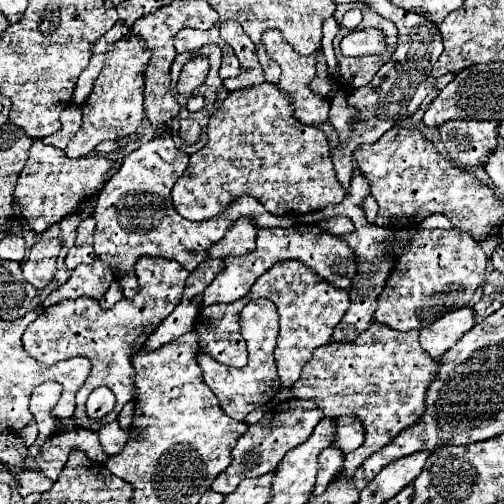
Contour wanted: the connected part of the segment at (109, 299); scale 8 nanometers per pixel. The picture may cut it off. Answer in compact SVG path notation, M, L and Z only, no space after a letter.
M111 283L111 287L107 289L107 293L101 297L101 301L99 301L99 305L103 307L103 309L111 309L119 299L123 299L123 289L119 287L119 283Z

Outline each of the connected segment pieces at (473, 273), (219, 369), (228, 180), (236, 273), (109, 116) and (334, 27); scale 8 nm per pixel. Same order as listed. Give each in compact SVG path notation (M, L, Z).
M415 229L379 295L375 319L397 331L423 329L441 315L465 307L483 283L485 267L487 257L469 233L459 229Z
M255 299L243 307L243 311L239 315L239 325L241 325L241 335L247 341L247 351L249 351L247 367L243 367L243 369L225 367L225 365L217 363L215 359L211 359L211 355L205 355L205 353L197 355L197 363L203 369L205 383L219 397L223 411L227 411L227 415L231 419L243 421L247 417L247 413L267 405L273 399L273 395L281 389L275 359L273 359L275 339L279 333L279 315L275 311L275 305L269 299Z
M261 83L249 89L233 91L223 107L215 111L207 125L207 145L191 155L191 163L177 179L171 197L179 215L193 221L207 221L223 213L237 197L255 197L265 209L279 217L301 217L309 211L319 211L331 203L341 203L345 189L335 177L331 163L331 147L325 133L313 125L303 125L293 117L291 95L281 93L277 85Z
M293 225L289 229L261 229L257 233L257 247L255 251L247 255L237 255L237 257L227 257L223 271L211 281L211 285L203 293L201 307L207 305L233 303L239 297L247 295L247 291L269 267L273 267L279 261L285 259L299 259L307 267L311 267L317 275L333 283L335 287L349 289L351 287L351 277L355 275L355 255L349 249L347 241L343 241L339 235L323 231L319 225Z
M135 37L129 41L117 41L109 51L107 51L107 63L103 71L99 73L95 87L85 101L83 109L83 125L75 133L75 137L69 141L65 155L71 159L79 159L89 155L101 141L113 139L121 141L129 135L133 135L141 121L143 121L143 67L147 67L151 59L151 51Z
M329 17L329 19L325 19L325 23L323 23L323 55L329 55L329 53L335 53L333 51L333 37L339 33L339 25L337 25L337 21L333 19L333 17Z

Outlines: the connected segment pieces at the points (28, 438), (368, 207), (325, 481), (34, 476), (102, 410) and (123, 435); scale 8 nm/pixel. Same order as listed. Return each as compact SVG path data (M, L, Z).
M31 421L27 427L23 427L21 431L17 431L17 435L25 439L25 445L27 447L31 447L35 443L35 439L37 439L37 427L35 427L35 423Z
M372 195L367 196L367 199L363 201L363 209L365 209L367 221L373 223L373 221L377 219L377 211L379 211L379 207L377 207L377 201Z
M327 447L327 449L321 451L317 481L315 481L315 487L313 487L313 493L311 493L313 497L321 495L327 489L327 485L331 483L331 479L335 479L335 475L339 475L341 465L343 465L343 453L339 449Z
M13 469L19 475L19 493L23 497L31 495L31 493L45 493L47 489L51 489L51 481L47 477L43 477L41 473L35 471L21 471L21 469Z
M99 387L89 393L87 399L87 417L101 419L115 407L115 395L107 387Z
M113 421L113 423L105 425L105 427L101 427L99 441L101 441L103 451L107 455L117 455L127 445L127 431L123 431L117 421Z

